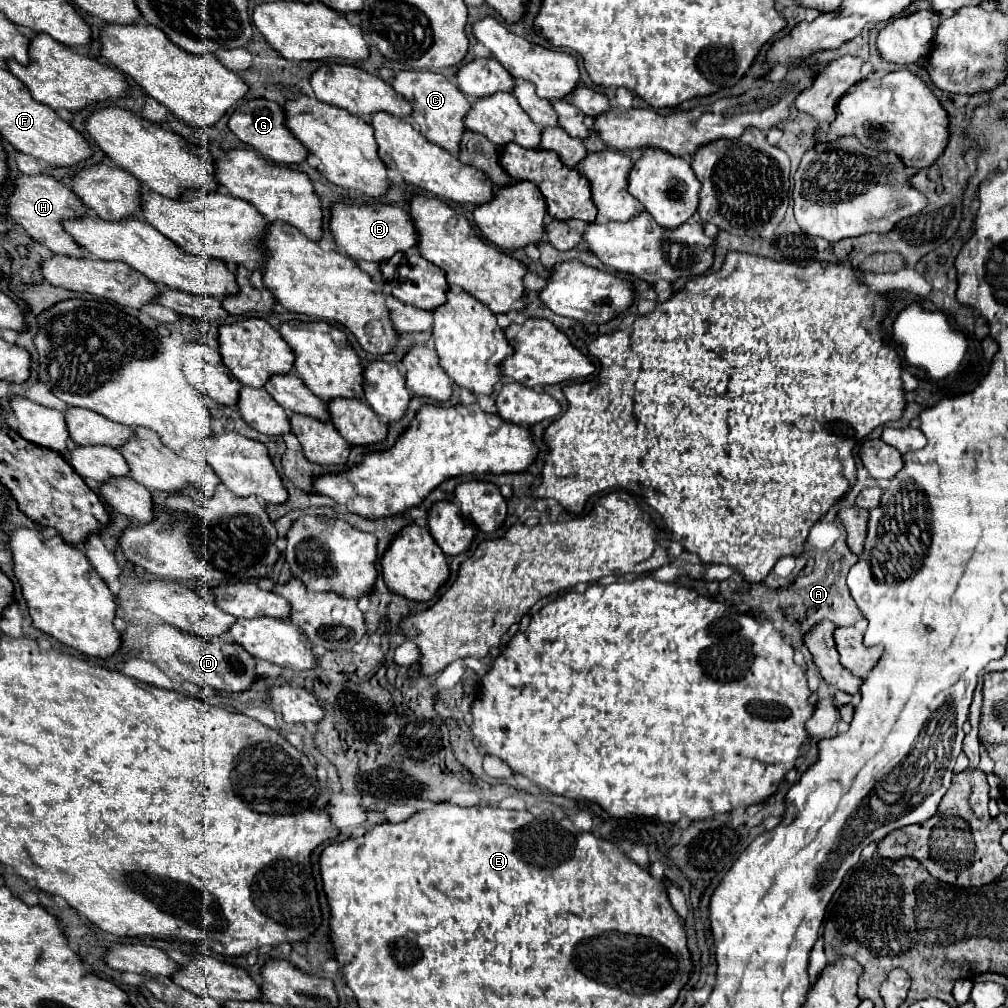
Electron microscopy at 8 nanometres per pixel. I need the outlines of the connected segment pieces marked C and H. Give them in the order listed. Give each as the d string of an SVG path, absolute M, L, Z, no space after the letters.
M400 71L394 79L394 89L412 103L414 113L410 123L416 129L420 129L424 137L428 137L432 143L444 147L450 153L460 151L460 141L466 131L464 115L470 111L472 105L452 81L448 81L442 73L432 73L432 71Z
M18 175L16 179L16 191L8 201L8 215L22 225L22 229L38 243L48 247L50 251L58 255L68 255L68 257L84 257L82 247L64 231L62 221L68 219L78 219L88 215L88 207L78 199L78 195L56 181L50 175Z

